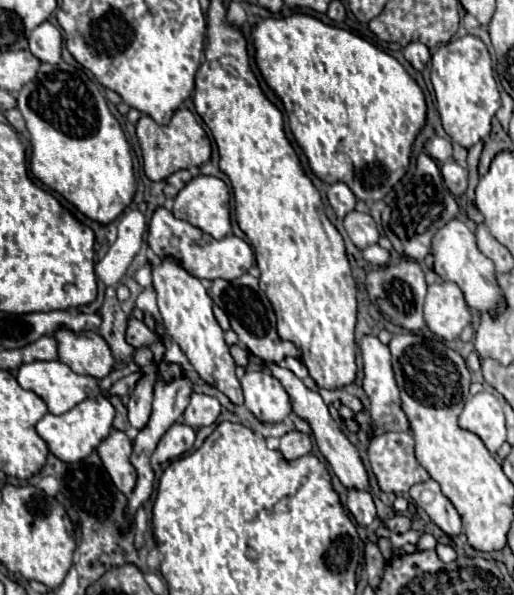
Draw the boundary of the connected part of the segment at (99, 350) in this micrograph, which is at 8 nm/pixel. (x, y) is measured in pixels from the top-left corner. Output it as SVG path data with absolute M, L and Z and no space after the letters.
M60 327L56 329L54 339L58 343L58 359L74 373L104 379L112 371L114 357L100 335L92 331L76 335L70 329Z

